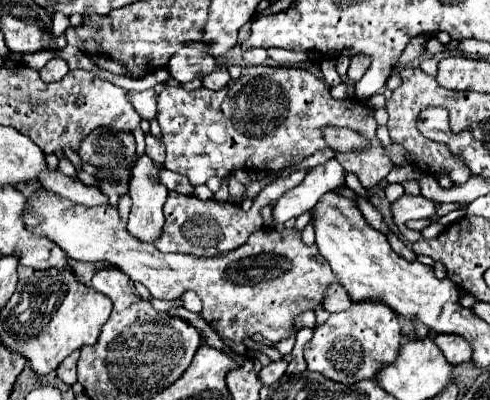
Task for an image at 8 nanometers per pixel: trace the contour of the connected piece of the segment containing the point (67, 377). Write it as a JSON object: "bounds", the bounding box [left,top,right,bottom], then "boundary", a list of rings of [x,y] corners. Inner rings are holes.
{"bounds":[55,350,79,384],"boundary":[[[75,350],[71,356],[67,356],[65,362],[55,370],[57,376],[65,384],[75,384],[77,382],[77,360],[79,360],[79,350]]]}

